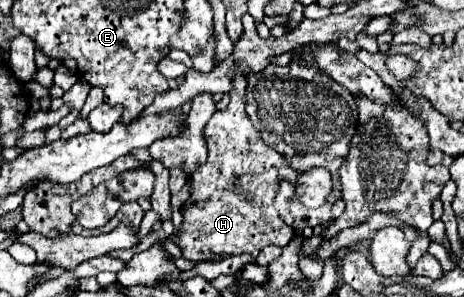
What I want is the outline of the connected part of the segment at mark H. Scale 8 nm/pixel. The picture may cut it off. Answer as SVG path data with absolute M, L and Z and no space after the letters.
M236 76L234 88L230 92L230 104L216 112L210 122L204 126L204 138L208 148L206 164L200 166L190 174L192 190L182 206L182 224L176 228L178 236L170 236L170 240L182 250L182 256L192 262L210 262L216 256L236 256L236 254L252 254L258 256L262 248L274 244L274 246L286 246L294 238L294 230L286 226L286 222L280 218L278 210L274 208L274 198L278 194L280 180L284 180L292 168L290 162L278 154L272 146L268 146L260 132L254 128L246 114L246 78Z

